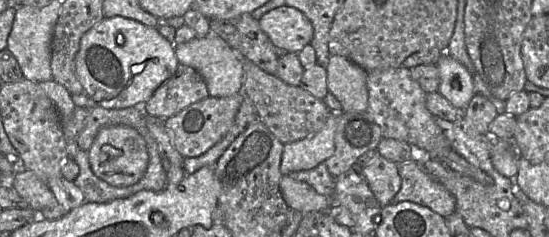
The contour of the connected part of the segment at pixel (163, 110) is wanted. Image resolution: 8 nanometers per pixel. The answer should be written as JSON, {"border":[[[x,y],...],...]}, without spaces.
{"border":[[[179,63],[175,73],[155,90],[141,108],[147,116],[164,121],[208,96],[207,84],[199,72],[190,66]]]}

